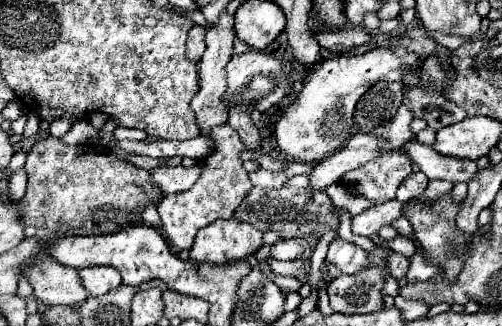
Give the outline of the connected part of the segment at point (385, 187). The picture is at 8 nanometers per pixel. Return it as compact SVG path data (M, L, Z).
M390 151L376 157L368 165L354 169L342 177L344 187L354 195L364 195L374 203L394 199L398 185L412 173L412 161L402 151Z

